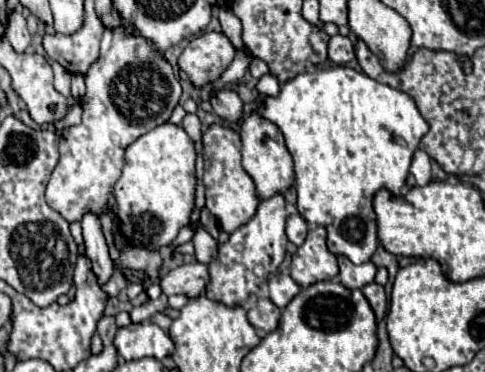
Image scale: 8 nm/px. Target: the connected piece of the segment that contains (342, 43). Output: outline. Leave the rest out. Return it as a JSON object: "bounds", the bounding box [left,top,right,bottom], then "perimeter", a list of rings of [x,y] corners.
{"bounds":[328,35,356,65],"perimeter":[[[334,35],[328,41],[328,57],[338,63],[338,65],[346,65],[356,57],[354,51],[354,43],[350,37],[342,37],[342,35]]]}

